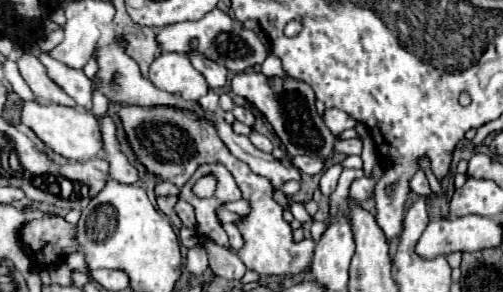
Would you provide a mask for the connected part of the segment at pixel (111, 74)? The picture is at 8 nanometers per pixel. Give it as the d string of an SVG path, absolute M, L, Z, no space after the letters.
M111 42L107 46L101 46L97 50L97 60L99 60L99 70L97 70L97 78L101 82L101 90L107 94L109 100L117 102L117 104L129 104L129 106L157 106L157 104L169 104L169 106L179 106L179 108L187 108L193 110L197 116L207 116L203 112L203 108L195 102L185 102L183 98L179 98L179 94L169 94L163 92L159 88L155 88L147 78L141 76L139 66L133 58L127 58L125 54L125 42Z

